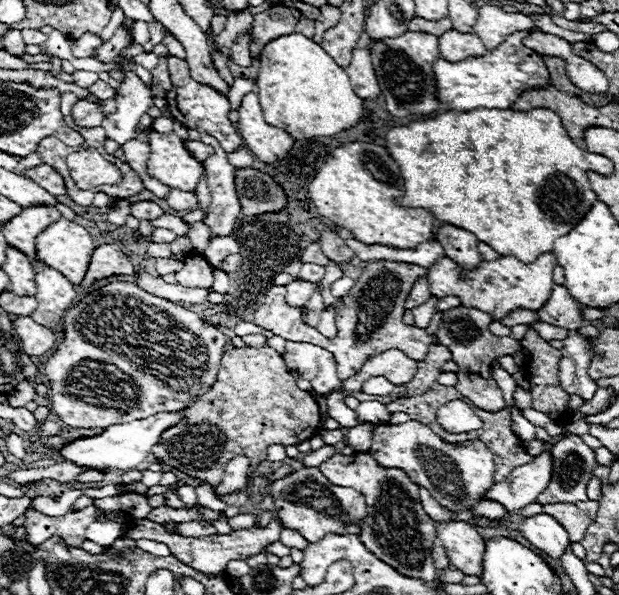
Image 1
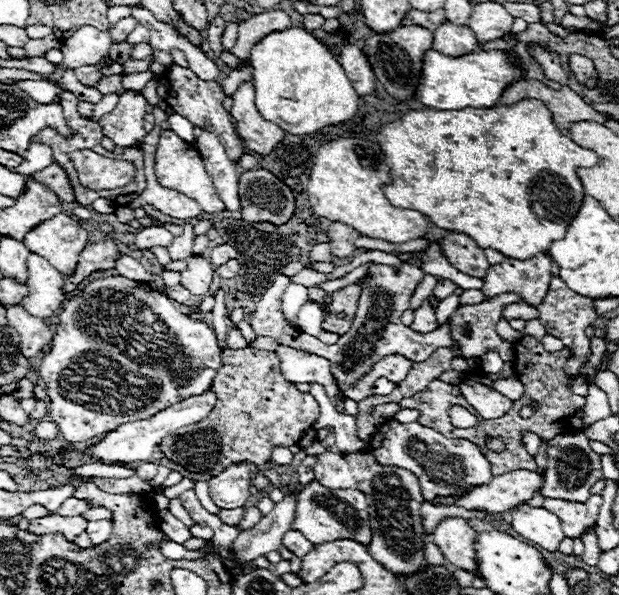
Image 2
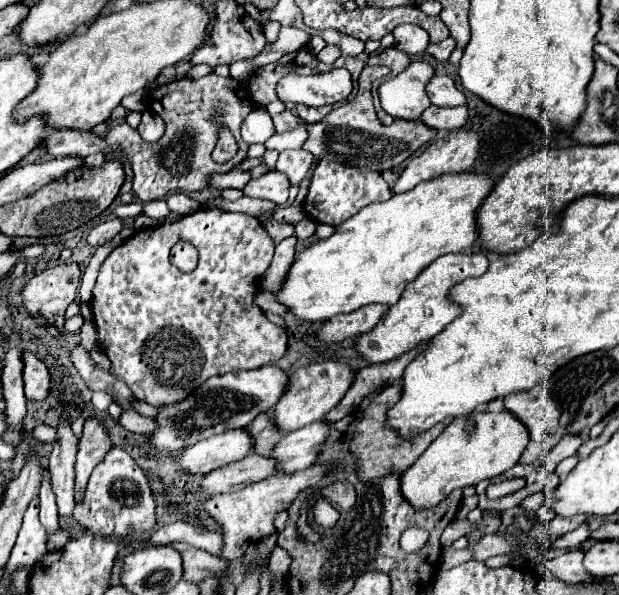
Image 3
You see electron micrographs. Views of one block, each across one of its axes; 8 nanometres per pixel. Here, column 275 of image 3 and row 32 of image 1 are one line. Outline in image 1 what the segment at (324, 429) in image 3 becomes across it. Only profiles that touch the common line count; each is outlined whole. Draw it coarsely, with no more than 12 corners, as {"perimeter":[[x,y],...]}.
{"perimeter":[[450,30],[440,36],[440,56],[462,62],[488,54],[474,34]]}

